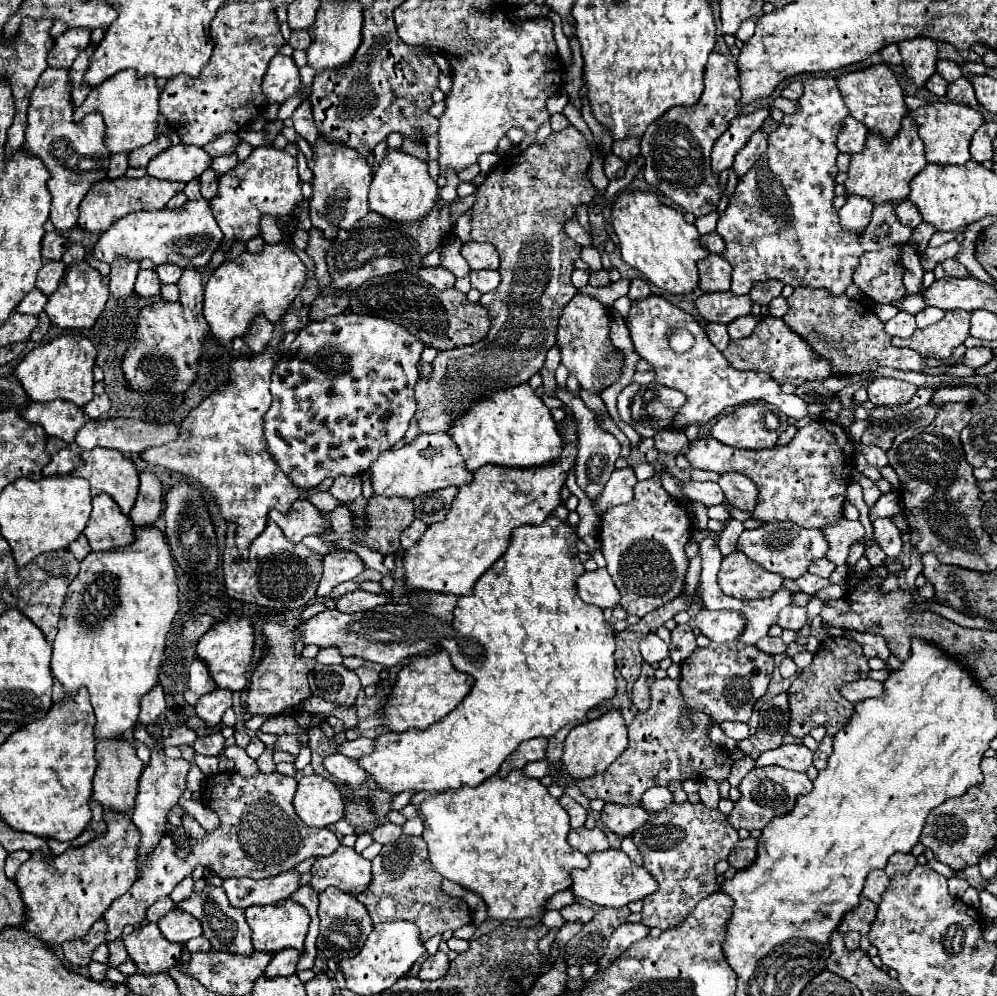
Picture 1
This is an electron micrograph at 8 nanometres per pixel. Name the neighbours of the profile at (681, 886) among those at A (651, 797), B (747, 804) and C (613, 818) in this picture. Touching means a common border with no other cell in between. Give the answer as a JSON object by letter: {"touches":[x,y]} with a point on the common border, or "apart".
{"A":{"touches":[663,809]},"B":{"touches":[730,824]},"C":{"touches":[641,825]}}

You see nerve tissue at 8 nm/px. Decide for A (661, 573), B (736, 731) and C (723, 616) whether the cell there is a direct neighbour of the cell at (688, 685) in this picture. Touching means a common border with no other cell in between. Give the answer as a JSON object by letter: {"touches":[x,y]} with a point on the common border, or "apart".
{"A":"apart","B":{"touches":[733,720]},"C":{"touches":[724,641]}}

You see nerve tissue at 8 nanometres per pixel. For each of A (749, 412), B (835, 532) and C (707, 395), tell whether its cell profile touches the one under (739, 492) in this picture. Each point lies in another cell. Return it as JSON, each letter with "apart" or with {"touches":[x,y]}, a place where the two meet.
{"A":"apart","B":"apart","C":"apart"}

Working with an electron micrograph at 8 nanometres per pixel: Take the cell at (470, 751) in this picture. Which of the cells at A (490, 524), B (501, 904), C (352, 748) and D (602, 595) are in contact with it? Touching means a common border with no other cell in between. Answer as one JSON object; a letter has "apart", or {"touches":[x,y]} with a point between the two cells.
{"A":{"touches":[502,554]},"B":{"touches":[468,785]},"C":{"touches":[370,752]},"D":{"touches":[580,596]}}

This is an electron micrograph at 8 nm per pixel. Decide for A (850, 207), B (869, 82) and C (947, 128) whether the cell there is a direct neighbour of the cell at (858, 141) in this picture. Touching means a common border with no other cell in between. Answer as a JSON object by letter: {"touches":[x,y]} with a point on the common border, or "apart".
{"A":"apart","B":{"touches":[860,122]},"C":"apart"}

